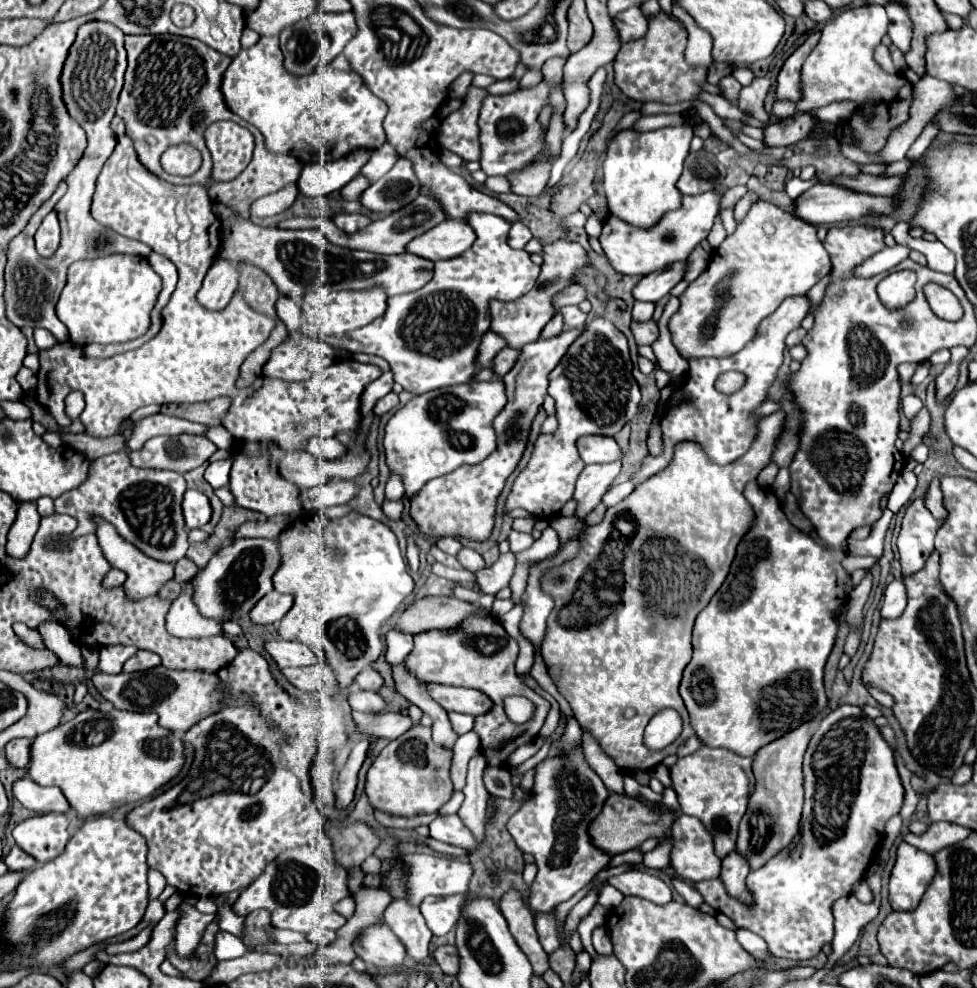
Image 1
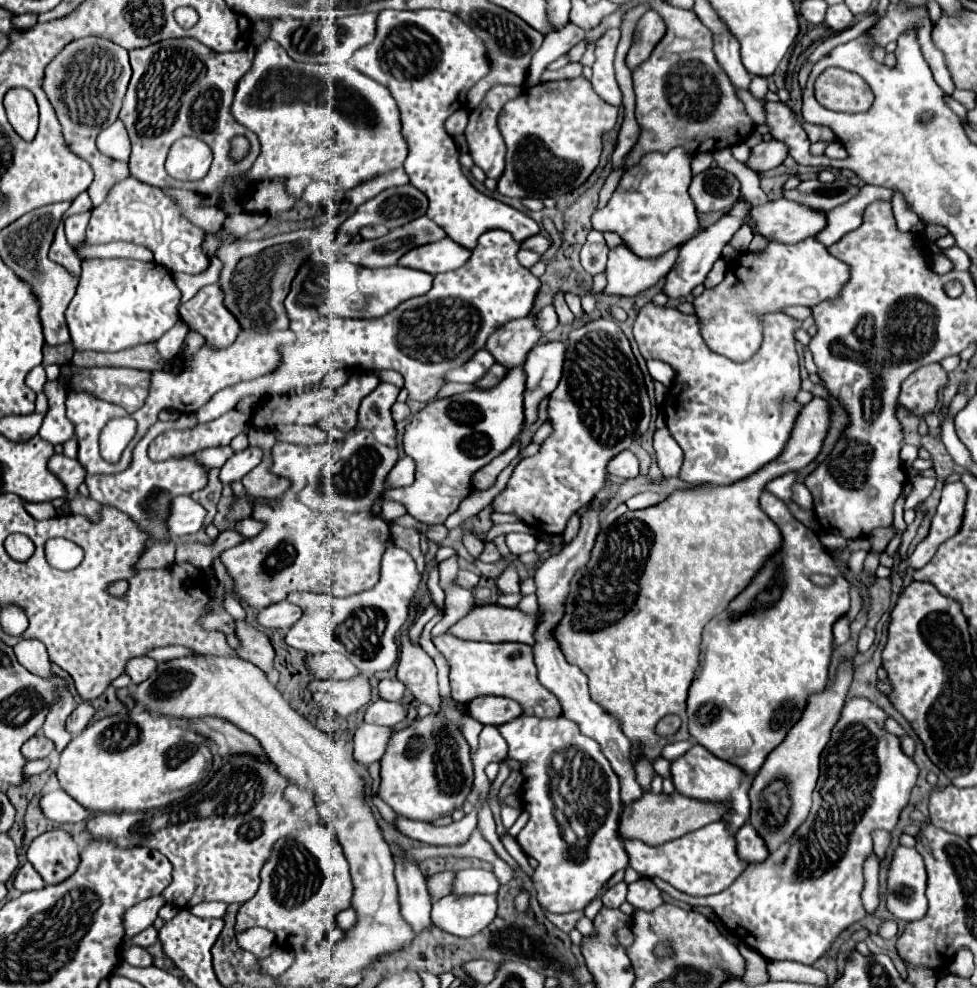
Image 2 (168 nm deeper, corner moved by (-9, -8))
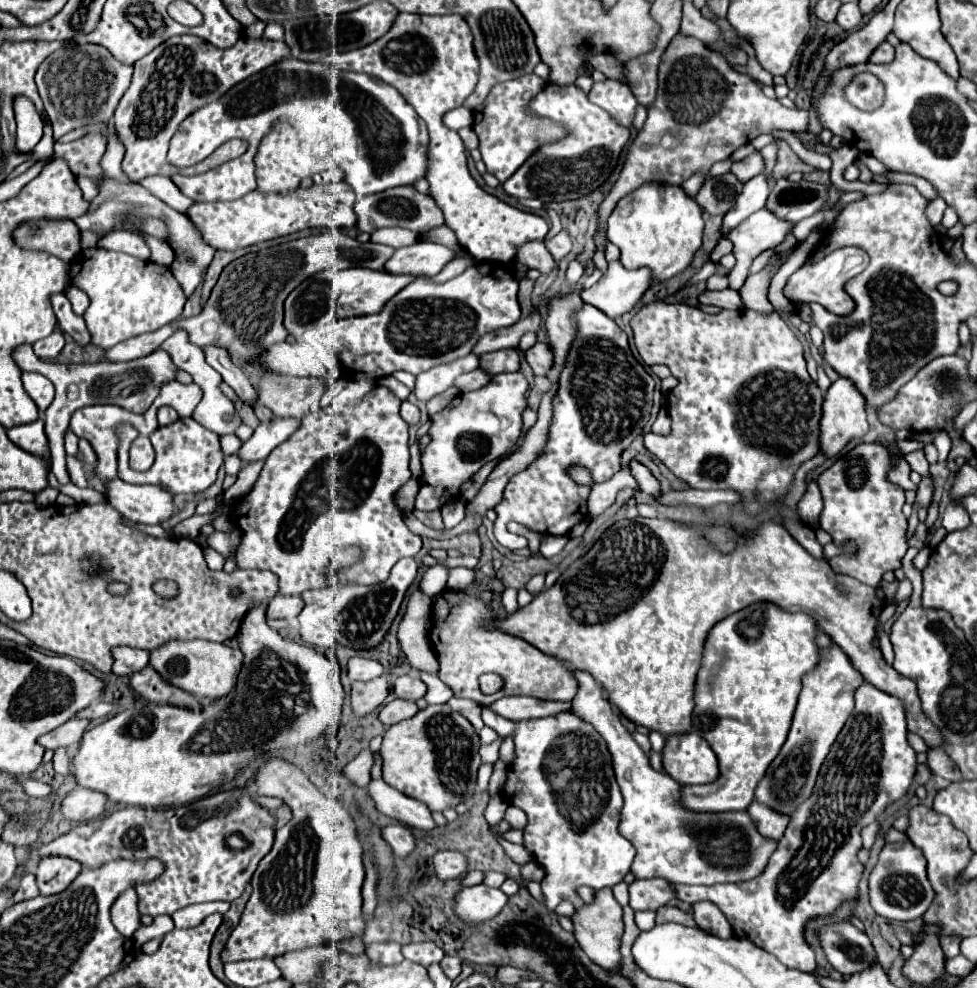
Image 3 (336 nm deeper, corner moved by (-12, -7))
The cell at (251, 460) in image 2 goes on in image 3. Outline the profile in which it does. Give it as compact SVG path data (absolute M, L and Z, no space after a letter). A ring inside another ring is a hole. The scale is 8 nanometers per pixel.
M272 419L268 423L260 423L254 431L254 435L240 447L238 457L244 463L254 463L254 461L264 461L274 447L278 447L282 441L286 441L300 421L296 419Z

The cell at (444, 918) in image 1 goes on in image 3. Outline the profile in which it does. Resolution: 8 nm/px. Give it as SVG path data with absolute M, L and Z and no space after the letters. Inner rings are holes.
M486 885L464 887L456 893L454 915L458 919L464 919L468 925L480 925L488 919L494 919L506 901L508 897L500 889L490 889Z

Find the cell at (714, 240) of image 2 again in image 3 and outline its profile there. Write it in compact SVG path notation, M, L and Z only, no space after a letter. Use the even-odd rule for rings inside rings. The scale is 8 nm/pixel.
M760 173L754 179L746 181L744 183L744 191L740 193L736 205L722 219L722 227L720 227L718 239L726 239L728 231L732 231L732 227L738 227L748 215L752 215L754 211L762 209L766 205L768 193L770 193L770 183L768 183L764 173Z

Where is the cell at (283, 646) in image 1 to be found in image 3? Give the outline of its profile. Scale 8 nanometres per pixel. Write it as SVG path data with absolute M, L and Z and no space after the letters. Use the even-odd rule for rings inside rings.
M352 657L348 661L348 677L350 681L370 681L384 675L384 667L378 661L364 659L364 657Z

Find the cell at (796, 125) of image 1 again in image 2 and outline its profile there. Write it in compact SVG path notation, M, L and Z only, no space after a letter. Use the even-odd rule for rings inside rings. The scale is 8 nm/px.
M771 140L771 142L761 142L751 150L749 160L745 162L753 172L757 174L765 174L767 170L783 164L785 156L787 156L787 146L779 140Z

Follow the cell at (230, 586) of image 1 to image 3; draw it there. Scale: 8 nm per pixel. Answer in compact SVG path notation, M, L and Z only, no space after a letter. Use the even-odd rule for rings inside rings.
M376 385L358 405L354 407L330 407L330 409L318 409L314 413L310 413L302 425L284 441L280 443L264 461L264 469L260 471L258 481L254 483L254 487L244 499L240 499L230 513L230 521L242 529L242 543L236 551L236 565L238 569L266 569L272 571L278 577L278 595L300 595L302 591L308 589L322 589L330 585L330 567L332 567L332 557L346 547L358 547L362 551L362 557L350 565L338 571L338 583L340 585L376 585L388 579L390 569L394 567L394 563L402 557L414 557L420 547L422 547L422 539L418 535L414 535L406 523L404 523L404 515L402 511L398 511L396 503L394 503L394 493L412 477L410 471L410 453L408 453L408 423L400 417L400 399L384 385Z

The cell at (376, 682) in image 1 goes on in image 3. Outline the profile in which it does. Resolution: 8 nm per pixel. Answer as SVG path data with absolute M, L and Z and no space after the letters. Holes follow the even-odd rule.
M402 675L394 681L394 693L398 699L408 699L408 701L416 701L420 697L424 697L426 693L426 685L420 681L418 675Z

